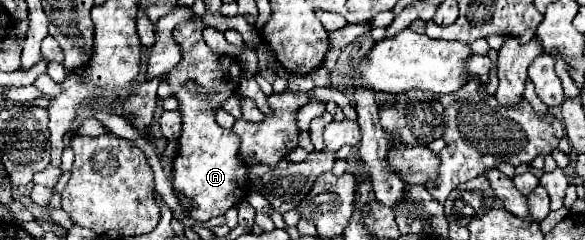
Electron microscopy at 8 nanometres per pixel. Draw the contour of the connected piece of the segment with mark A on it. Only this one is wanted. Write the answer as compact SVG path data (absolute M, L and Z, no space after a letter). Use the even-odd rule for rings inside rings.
M199 20L183 22L173 30L173 40L181 46L181 62L167 74L171 96L179 100L179 112L183 120L181 136L177 142L177 156L173 162L173 188L195 200L195 208L189 216L197 222L207 222L215 216L223 216L237 204L249 190L247 166L239 160L241 140L233 130L225 130L217 124L215 112L239 90L243 76L241 64L229 54L213 54L203 40L205 24ZM193 82L197 88L187 90L185 84Z

